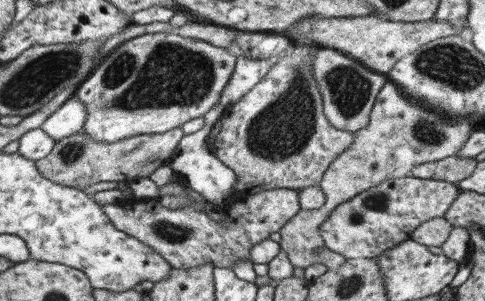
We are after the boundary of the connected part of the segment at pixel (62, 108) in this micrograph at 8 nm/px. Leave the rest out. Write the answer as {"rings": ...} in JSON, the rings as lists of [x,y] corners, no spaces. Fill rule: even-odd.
{"rings":[[[72,96],[50,114],[39,127],[56,142],[61,138],[78,133],[83,127],[86,117],[84,103]]]}

